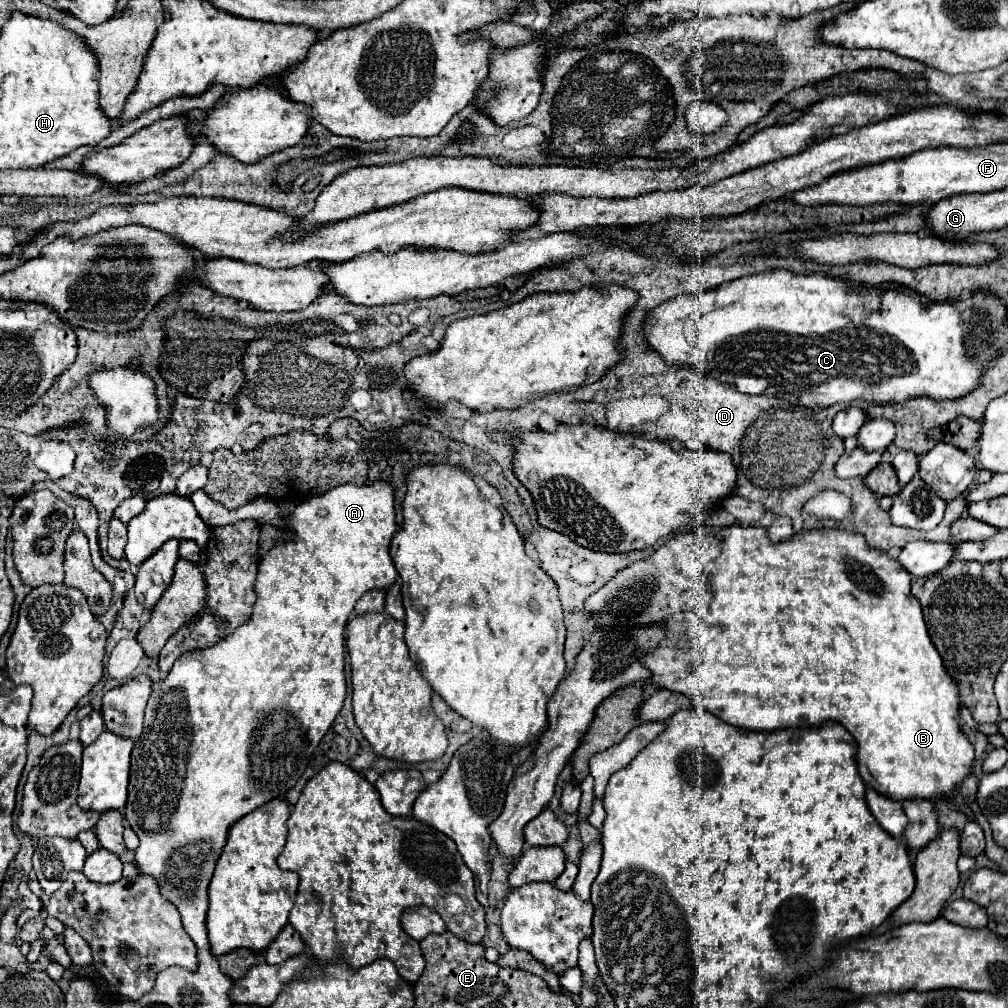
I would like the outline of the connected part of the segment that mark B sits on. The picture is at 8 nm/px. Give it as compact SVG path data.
M728 526L726 530L714 534L708 530L692 530L688 534L674 536L668 544L660 546L646 560L634 562L632 566L618 572L604 588L592 594L586 600L588 612L598 612L598 628L614 628L618 620L624 620L626 626L648 626L654 620L668 626L668 638L656 650L656 654L644 656L644 666L654 674L650 684L668 688L672 692L682 692L694 700L702 710L718 716L720 720L746 728L746 730L782 730L792 726L820 728L826 722L840 722L858 742L858 772L862 780L872 786L876 792L892 798L894 802L906 800L952 800L958 794L958 786L970 776L974 762L974 746L960 728L960 686L954 678L948 678L944 662L934 648L930 634L926 630L922 608L910 594L912 576L888 554L870 550L864 536L846 530L812 530L794 534L786 542L770 542L764 528L746 528L746 526Z

